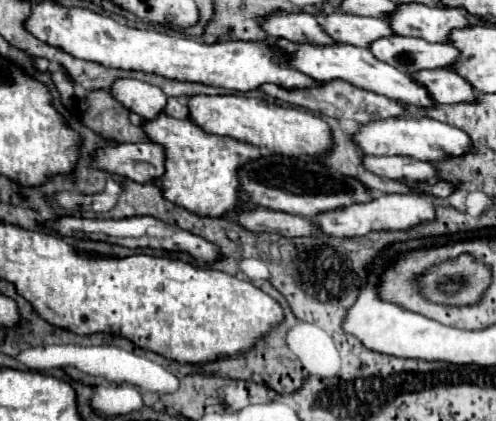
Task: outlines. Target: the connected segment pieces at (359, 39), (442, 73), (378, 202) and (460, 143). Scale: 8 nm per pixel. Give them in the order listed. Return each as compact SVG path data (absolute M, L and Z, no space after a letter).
M334 12L324 18L324 30L342 44L352 44L360 48L370 48L370 44L378 38L392 36L388 20L382 18L364 18L346 12Z
M422 70L414 78L428 88L438 104L474 102L478 98L474 86L454 70Z
M388 194L374 198L368 204L352 204L348 208L340 208L334 212L322 212L312 218L328 236L336 238L356 238L366 236L370 232L408 232L410 228L422 224L422 222L434 222L436 220L436 208L430 200L418 194Z
M408 114L402 118L386 118L362 124L360 132L354 134L354 140L366 154L372 156L410 156L428 162L444 162L448 156L464 156L472 148L470 136L466 136L466 132L460 128L432 120L428 116L412 118Z

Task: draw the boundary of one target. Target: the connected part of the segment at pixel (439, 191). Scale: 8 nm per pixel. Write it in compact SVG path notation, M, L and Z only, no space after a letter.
M424 182L424 184L414 184L418 190L426 192L426 194L434 194L434 196L448 196L452 194L454 186L452 184L446 184L446 182Z

